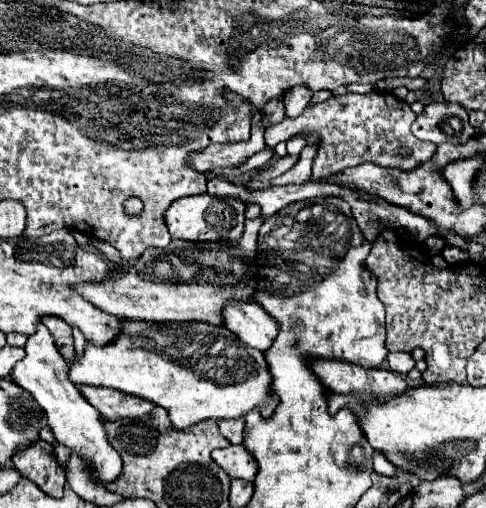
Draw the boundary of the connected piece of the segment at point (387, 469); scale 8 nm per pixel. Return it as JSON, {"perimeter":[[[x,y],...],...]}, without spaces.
{"perimeter":[[[380,451],[374,453],[374,471],[378,475],[396,475],[396,467]]]}

